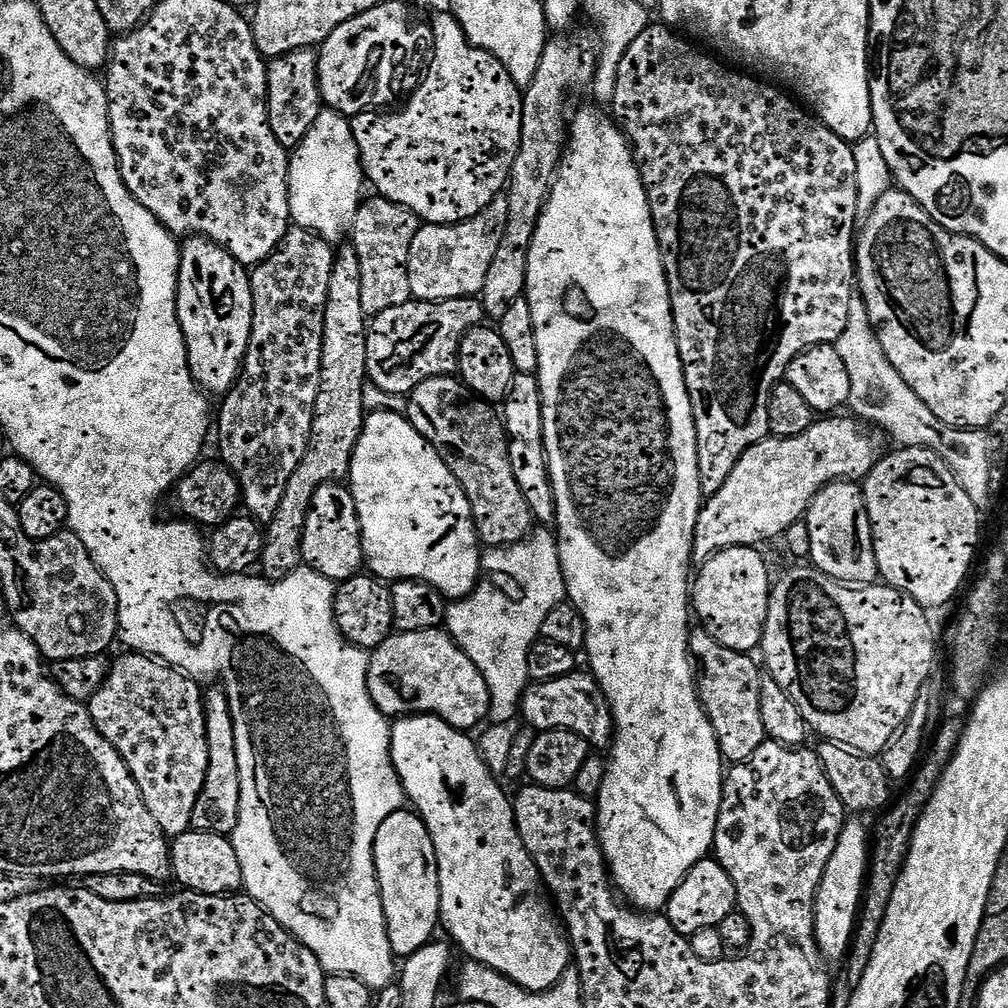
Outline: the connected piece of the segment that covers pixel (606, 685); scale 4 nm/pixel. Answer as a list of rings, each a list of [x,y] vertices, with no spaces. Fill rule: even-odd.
[[[596,106],[592,108],[584,108],[576,117],[571,117],[570,120],[570,135],[566,141],[566,155],[560,162],[560,168],[556,171],[556,179],[552,181],[551,188],[548,189],[548,200],[544,204],[544,209],[540,212],[540,217],[536,223],[534,230],[534,238],[530,242],[530,250],[528,251],[528,265],[526,266],[526,286],[524,291],[526,299],[530,306],[530,318],[534,320],[534,342],[538,346],[538,366],[534,373],[537,380],[540,382],[540,397],[542,398],[542,430],[544,431],[544,453],[548,456],[548,476],[552,480],[552,493],[554,494],[554,502],[556,503],[556,523],[554,525],[554,535],[558,541],[560,548],[560,565],[562,566],[562,574],[564,575],[564,587],[566,589],[567,599],[575,606],[582,614],[584,625],[586,626],[586,642],[583,646],[583,651],[588,652],[588,664],[591,676],[598,682],[601,692],[608,700],[608,705],[612,711],[612,722],[614,725],[614,739],[610,744],[610,753],[606,760],[606,767],[604,769],[604,781],[600,787],[600,795],[595,797],[594,803],[596,806],[596,827],[600,838],[600,849],[604,852],[604,858],[608,865],[610,879],[618,889],[619,895],[633,909],[639,910],[644,914],[656,914],[661,910],[667,909],[668,900],[672,897],[672,892],[680,885],[686,878],[686,874],[691,868],[697,864],[699,860],[705,859],[713,851],[716,843],[716,823],[718,822],[718,814],[722,806],[722,798],[724,797],[724,778],[726,775],[726,761],[720,755],[720,743],[714,734],[714,728],[704,709],[700,707],[700,693],[698,691],[698,676],[694,671],[694,661],[688,651],[688,637],[690,635],[690,627],[688,628],[688,616],[690,620],[690,572],[688,576],[688,564],[693,563],[692,558],[692,542],[694,538],[694,530],[696,523],[700,517],[700,509],[702,507],[702,493],[700,491],[700,471],[698,470],[698,450],[696,449],[696,423],[692,417],[692,403],[690,402],[690,394],[686,386],[686,378],[684,377],[684,367],[680,361],[678,354],[678,346],[676,345],[676,327],[674,326],[674,318],[672,317],[672,303],[670,302],[670,290],[668,289],[668,279],[664,273],[664,263],[660,257],[660,243],[656,237],[654,230],[654,222],[652,221],[652,211],[648,205],[648,189],[645,188],[639,170],[636,169],[636,162],[632,159],[632,150],[628,142],[627,135],[607,115],[603,116],[601,109]]]

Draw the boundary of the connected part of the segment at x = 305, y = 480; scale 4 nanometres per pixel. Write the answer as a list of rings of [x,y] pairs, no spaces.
[[[344,246],[341,252],[339,249],[338,255],[332,262],[330,290],[324,311],[320,389],[316,395],[310,438],[302,462],[298,462],[294,474],[290,474],[290,482],[286,482],[282,502],[274,518],[267,521],[264,532],[264,549],[260,555],[258,568],[265,580],[273,582],[281,580],[301,567],[300,547],[312,498],[323,484],[343,481],[352,465],[352,455],[360,431],[364,428],[366,415],[362,394],[368,375],[366,370],[368,333],[366,317],[360,301],[361,290],[362,272],[356,251],[351,246]]]

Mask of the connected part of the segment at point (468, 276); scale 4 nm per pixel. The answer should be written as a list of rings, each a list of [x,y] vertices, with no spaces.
[[[495,196],[474,218],[461,224],[424,224],[414,234],[408,259],[408,278],[413,297],[418,300],[462,300],[479,297],[486,282],[486,270],[498,254],[508,217],[508,197]]]

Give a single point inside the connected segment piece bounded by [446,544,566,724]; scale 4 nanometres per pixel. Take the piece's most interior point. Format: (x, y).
(496, 625)

